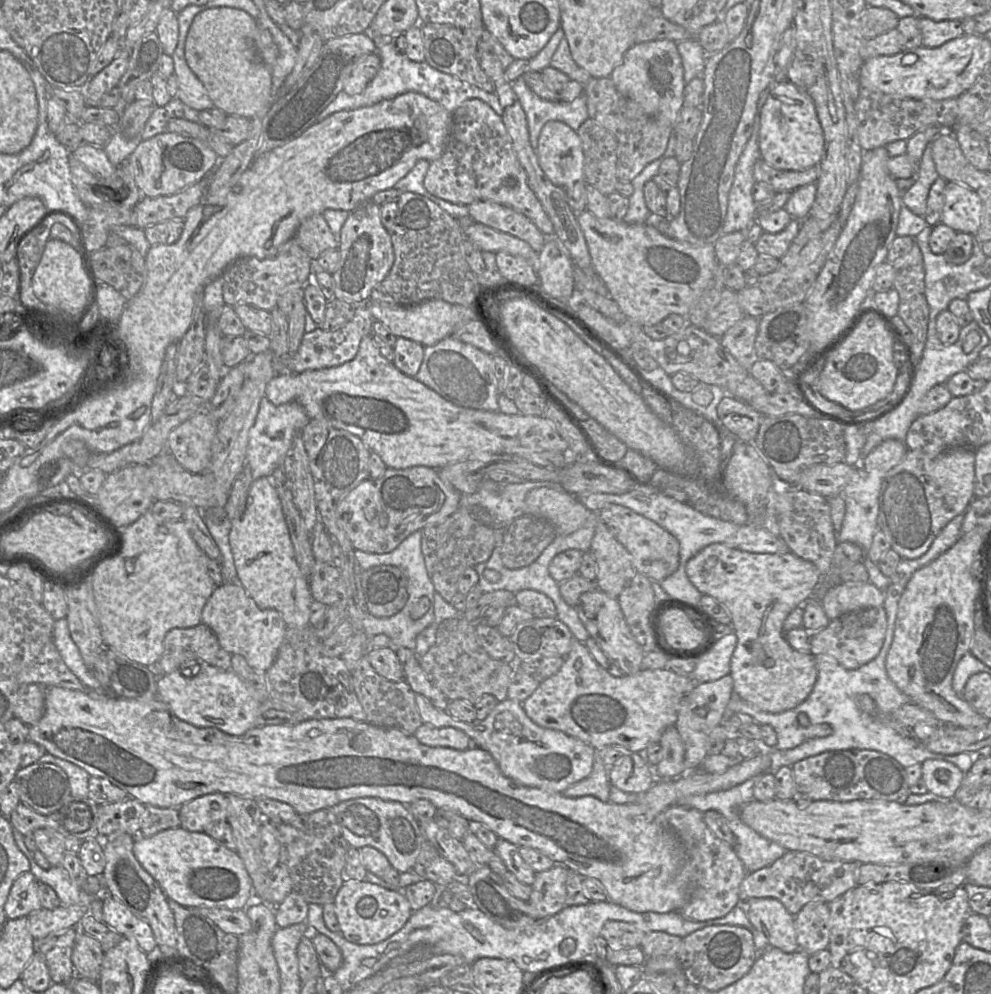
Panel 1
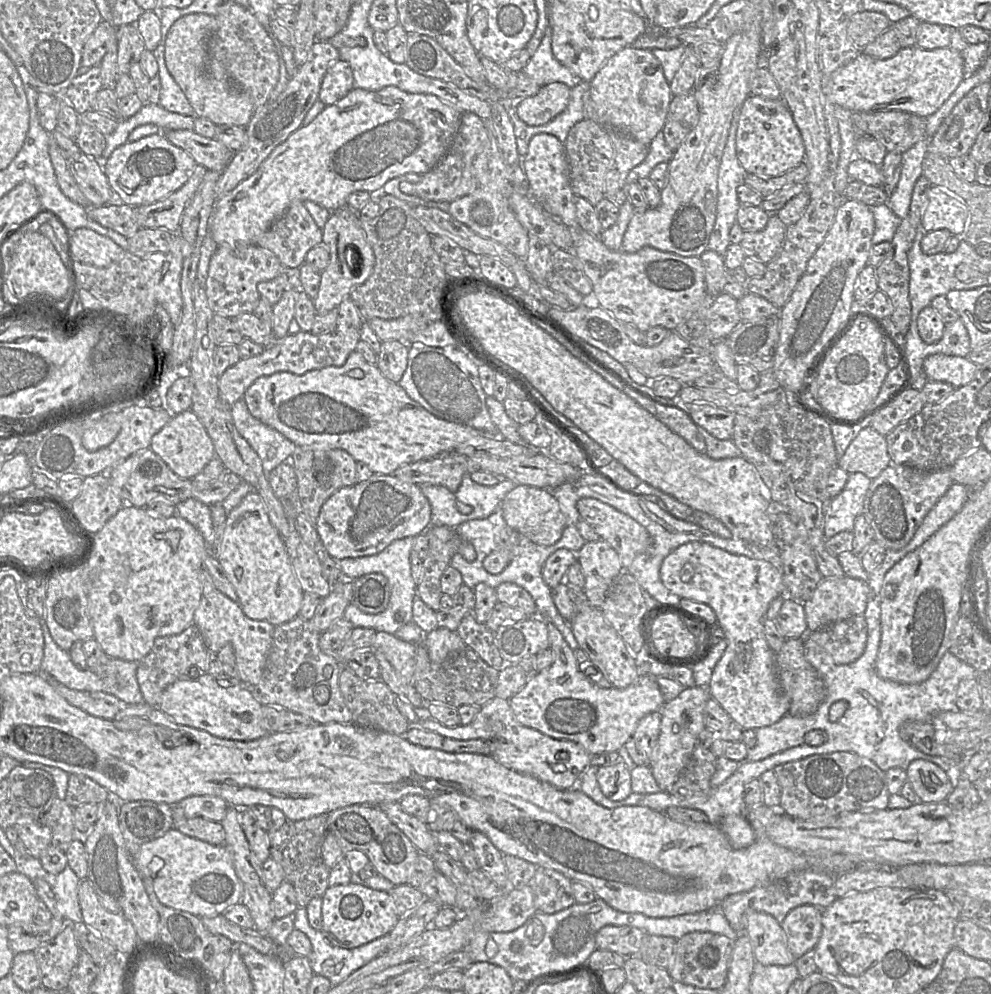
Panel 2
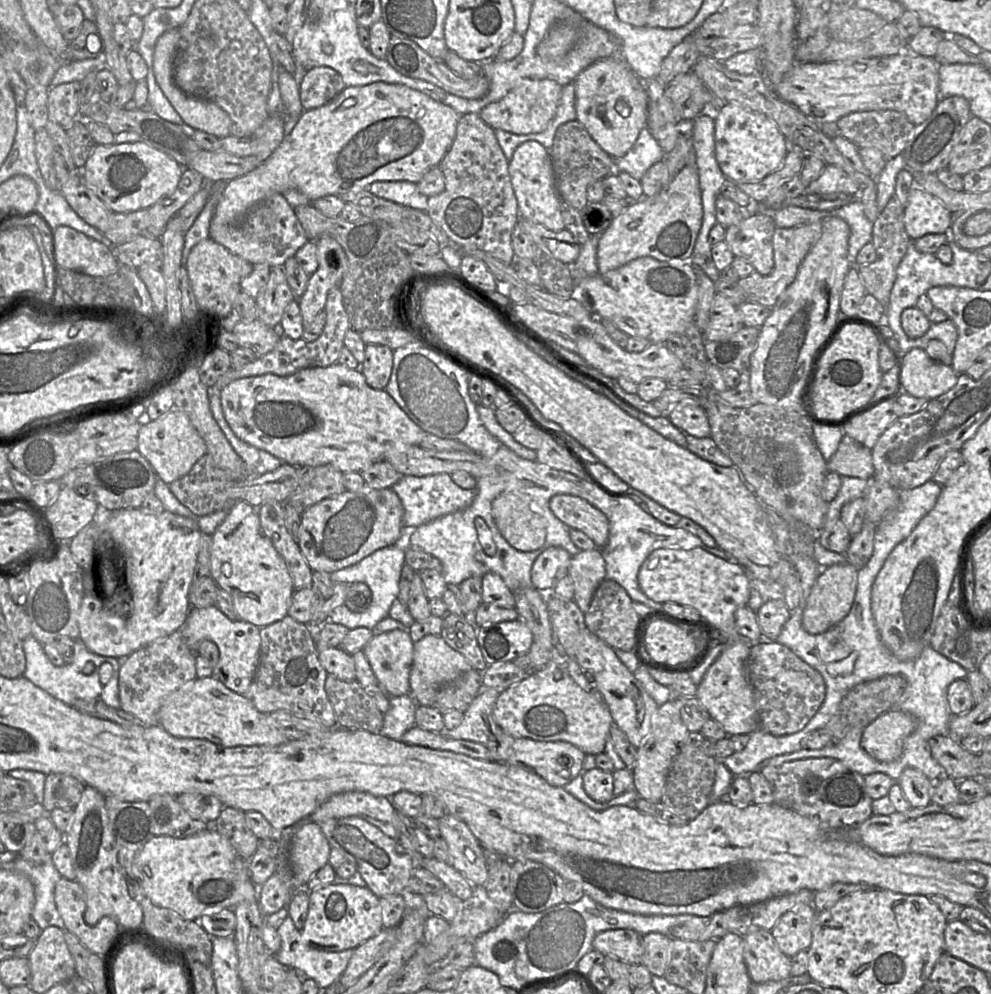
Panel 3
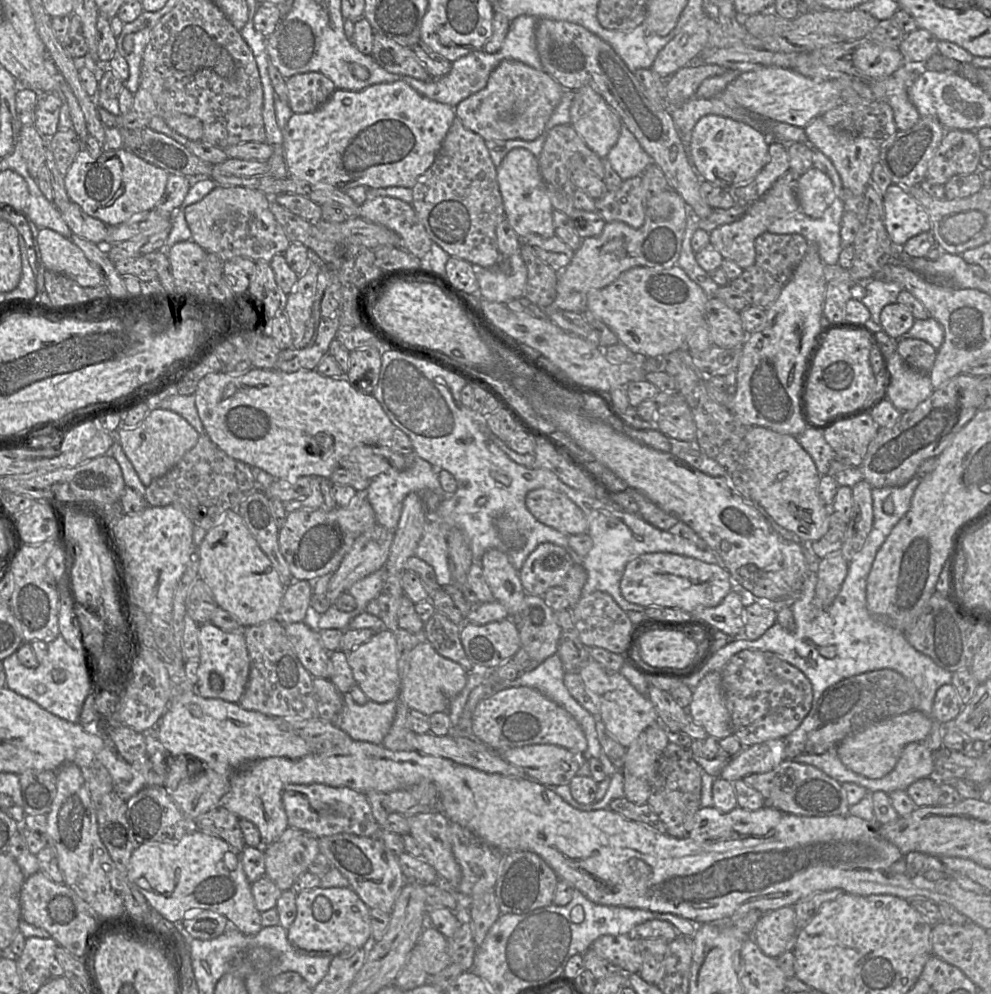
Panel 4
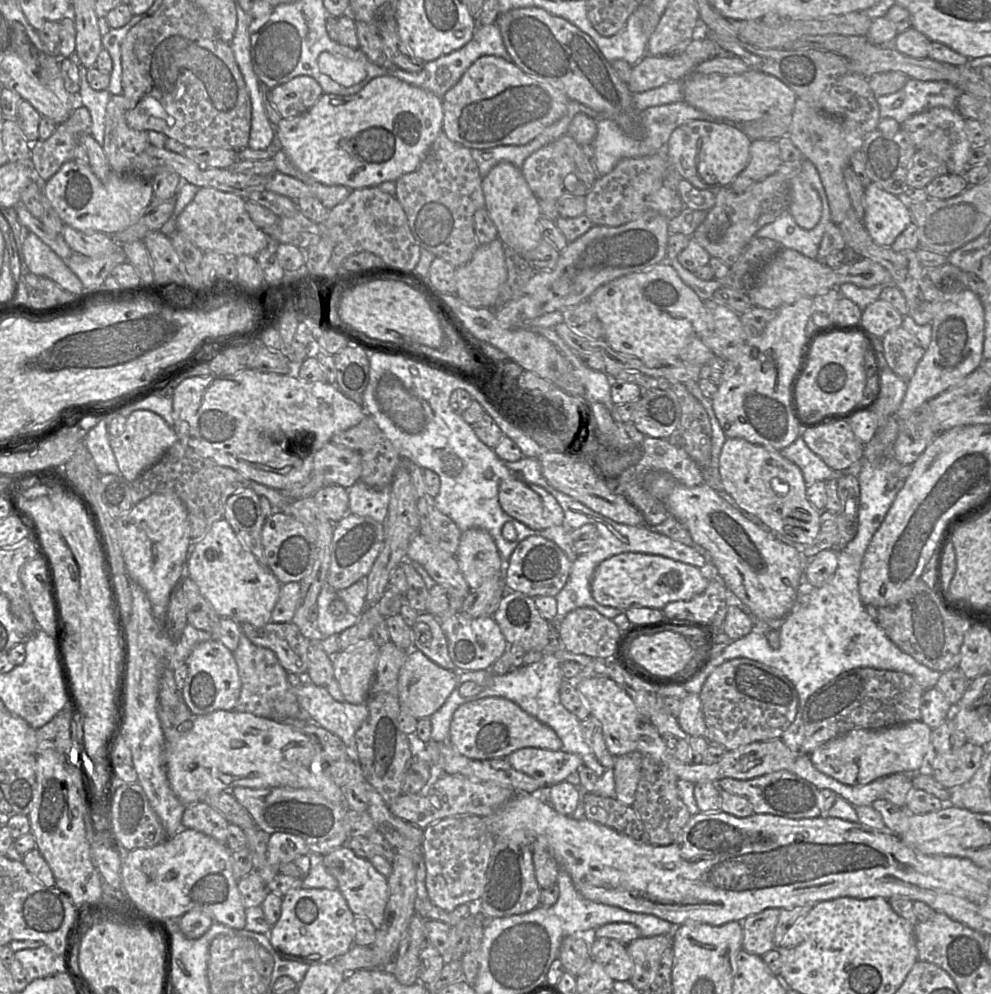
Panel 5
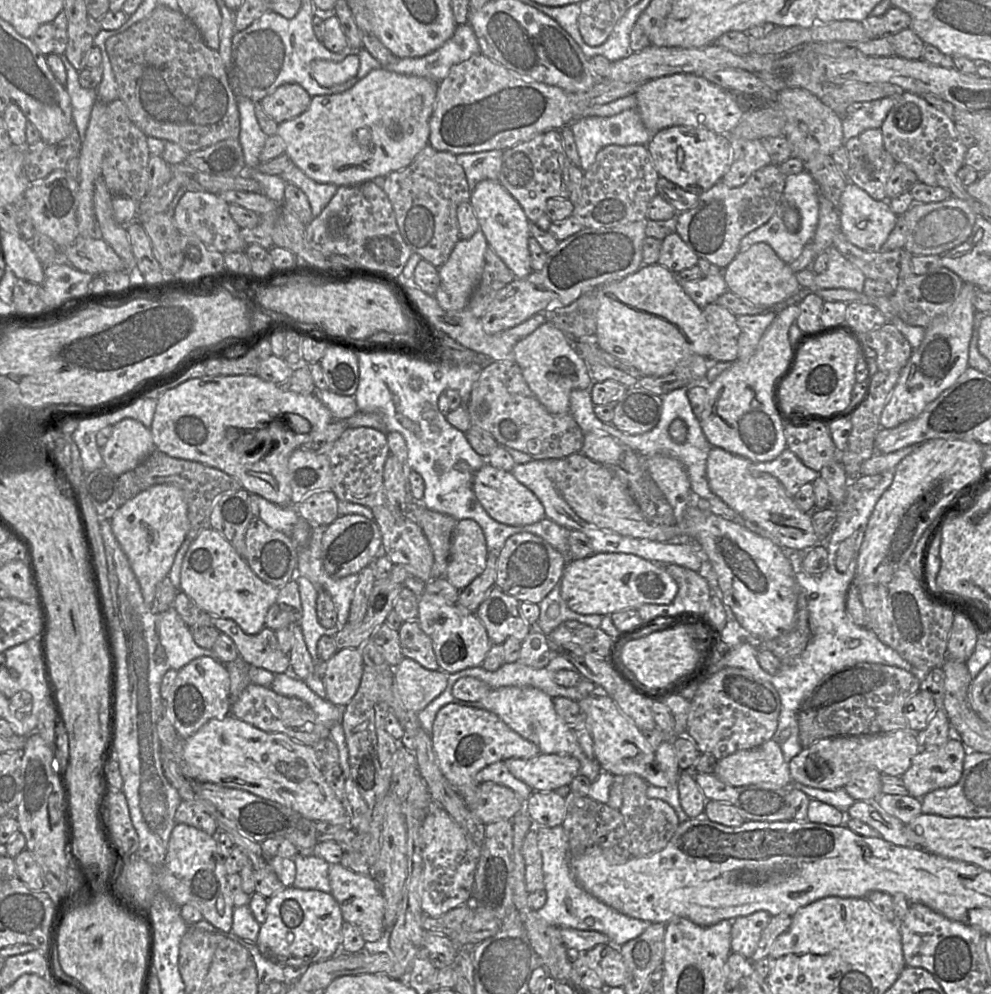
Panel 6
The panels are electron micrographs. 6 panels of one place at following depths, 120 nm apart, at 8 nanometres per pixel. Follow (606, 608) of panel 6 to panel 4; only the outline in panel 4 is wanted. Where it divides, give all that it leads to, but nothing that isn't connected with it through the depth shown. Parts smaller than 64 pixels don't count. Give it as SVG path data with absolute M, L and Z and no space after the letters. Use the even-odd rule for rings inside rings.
M665 552L642 554L635 557L625 566L619 589L622 597L632 604L643 607L667 607L692 613L696 609L715 607L721 603L732 590L729 572L718 565L708 564L700 560Z

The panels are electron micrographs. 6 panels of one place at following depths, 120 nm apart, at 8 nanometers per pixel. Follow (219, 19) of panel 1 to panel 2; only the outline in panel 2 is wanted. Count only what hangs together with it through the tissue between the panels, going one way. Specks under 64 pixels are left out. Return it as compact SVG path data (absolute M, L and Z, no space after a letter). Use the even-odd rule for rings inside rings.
M194 13L178 19L165 37L165 64L197 117L209 119L216 125L246 127L255 111L251 98L229 80L216 79L209 70L207 44L215 29L213 15Z

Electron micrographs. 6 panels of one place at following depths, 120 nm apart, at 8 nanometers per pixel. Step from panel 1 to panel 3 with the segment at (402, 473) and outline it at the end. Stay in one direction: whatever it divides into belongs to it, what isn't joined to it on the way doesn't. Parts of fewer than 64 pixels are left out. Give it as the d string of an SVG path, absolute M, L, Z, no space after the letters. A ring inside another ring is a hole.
M365 484L357 491L344 491L307 508L301 514L296 541L313 572L333 573L379 549L403 542L403 516L401 500L391 488L375 489Z

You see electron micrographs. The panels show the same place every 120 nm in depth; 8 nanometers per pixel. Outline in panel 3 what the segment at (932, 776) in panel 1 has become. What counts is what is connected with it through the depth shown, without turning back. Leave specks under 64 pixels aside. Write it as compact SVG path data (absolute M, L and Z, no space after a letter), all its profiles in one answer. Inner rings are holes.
M906 768L896 781L911 808L923 808L931 804L930 792L933 781L920 770Z

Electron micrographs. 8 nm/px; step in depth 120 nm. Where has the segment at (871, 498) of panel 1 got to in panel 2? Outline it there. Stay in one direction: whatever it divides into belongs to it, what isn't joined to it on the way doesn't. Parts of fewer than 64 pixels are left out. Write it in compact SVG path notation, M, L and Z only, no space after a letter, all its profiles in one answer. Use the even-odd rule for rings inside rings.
M855 472L849 474L843 490L827 502L824 516L824 536L826 539L839 532L852 532L855 518L863 513L866 493L872 480Z

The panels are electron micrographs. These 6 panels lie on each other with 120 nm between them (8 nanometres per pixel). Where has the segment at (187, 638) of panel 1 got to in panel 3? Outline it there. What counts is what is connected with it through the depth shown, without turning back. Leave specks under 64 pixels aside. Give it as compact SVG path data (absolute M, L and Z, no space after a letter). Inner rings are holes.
M181 629L159 639L121 660L118 672L120 709L132 714L144 726L158 724L158 711L175 690L196 676L196 654L189 648Z

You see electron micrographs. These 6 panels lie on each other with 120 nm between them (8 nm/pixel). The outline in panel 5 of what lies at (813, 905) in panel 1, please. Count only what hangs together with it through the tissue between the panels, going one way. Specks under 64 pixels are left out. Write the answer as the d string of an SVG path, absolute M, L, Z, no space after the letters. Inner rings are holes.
M768 908L744 919L742 949L758 956L776 949L774 931L780 911Z

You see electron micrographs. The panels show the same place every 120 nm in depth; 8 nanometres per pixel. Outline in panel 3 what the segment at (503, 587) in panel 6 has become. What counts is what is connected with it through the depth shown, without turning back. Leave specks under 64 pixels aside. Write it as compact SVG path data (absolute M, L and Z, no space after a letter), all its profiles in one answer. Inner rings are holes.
M549 547L534 561L531 568L533 588L539 592L552 589L555 583L567 575L571 556L563 548Z

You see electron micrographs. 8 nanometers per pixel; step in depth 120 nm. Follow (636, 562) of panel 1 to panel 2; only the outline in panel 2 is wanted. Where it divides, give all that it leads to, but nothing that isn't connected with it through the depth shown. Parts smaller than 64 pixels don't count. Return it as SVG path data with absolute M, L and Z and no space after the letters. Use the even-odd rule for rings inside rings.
M582 498L576 503L576 508L579 519L585 521L598 534L599 539L607 542L615 550L624 569L651 545L651 538L643 526L608 504L594 498Z

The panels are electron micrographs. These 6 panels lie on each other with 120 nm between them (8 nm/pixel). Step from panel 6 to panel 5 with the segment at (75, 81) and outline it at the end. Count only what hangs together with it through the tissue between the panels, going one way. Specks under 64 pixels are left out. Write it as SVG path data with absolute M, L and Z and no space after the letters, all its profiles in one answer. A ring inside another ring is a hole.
M74 53L68 58L79 70L80 90L78 93L78 105L88 109L91 116L91 127L89 133L102 145L105 132L106 107L111 98L107 90L96 91L92 89L86 79L87 68L85 68L77 55Z

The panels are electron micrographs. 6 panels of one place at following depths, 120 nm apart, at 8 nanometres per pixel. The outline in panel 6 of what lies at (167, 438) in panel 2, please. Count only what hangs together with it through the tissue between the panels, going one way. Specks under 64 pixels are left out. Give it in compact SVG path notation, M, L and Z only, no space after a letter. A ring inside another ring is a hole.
M125 418L113 426L109 440L100 449L104 465L120 476L137 467L156 447L149 427Z

